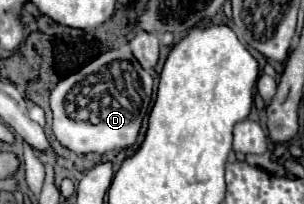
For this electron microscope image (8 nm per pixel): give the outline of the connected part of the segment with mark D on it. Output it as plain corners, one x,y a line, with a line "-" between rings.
129,47
107,51
95,61
65,77
51,91
53,133
61,145
75,153
107,153
137,143
143,117
151,105
153,77
131,55

